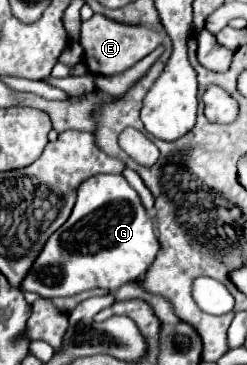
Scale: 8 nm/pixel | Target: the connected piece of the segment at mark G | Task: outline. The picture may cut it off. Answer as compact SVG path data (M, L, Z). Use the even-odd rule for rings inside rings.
M96 174L80 184L78 198L70 218L48 238L32 270L24 278L22 290L36 292L42 298L74 296L90 288L106 288L114 292L122 284L140 278L154 262L156 252L158 240L154 234L154 220L142 206L138 192L120 174Z

